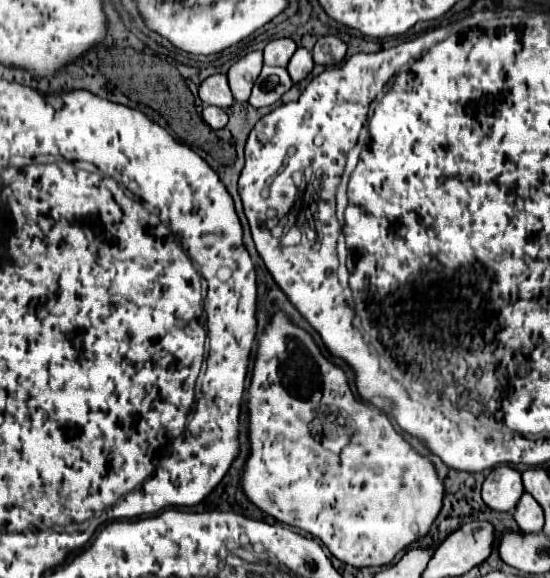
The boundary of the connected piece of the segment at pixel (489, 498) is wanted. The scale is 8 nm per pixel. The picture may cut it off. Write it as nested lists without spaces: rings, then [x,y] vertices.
[[[510,466],[494,468],[482,484],[482,500],[488,508],[498,512],[512,512],[524,494],[520,472]]]

